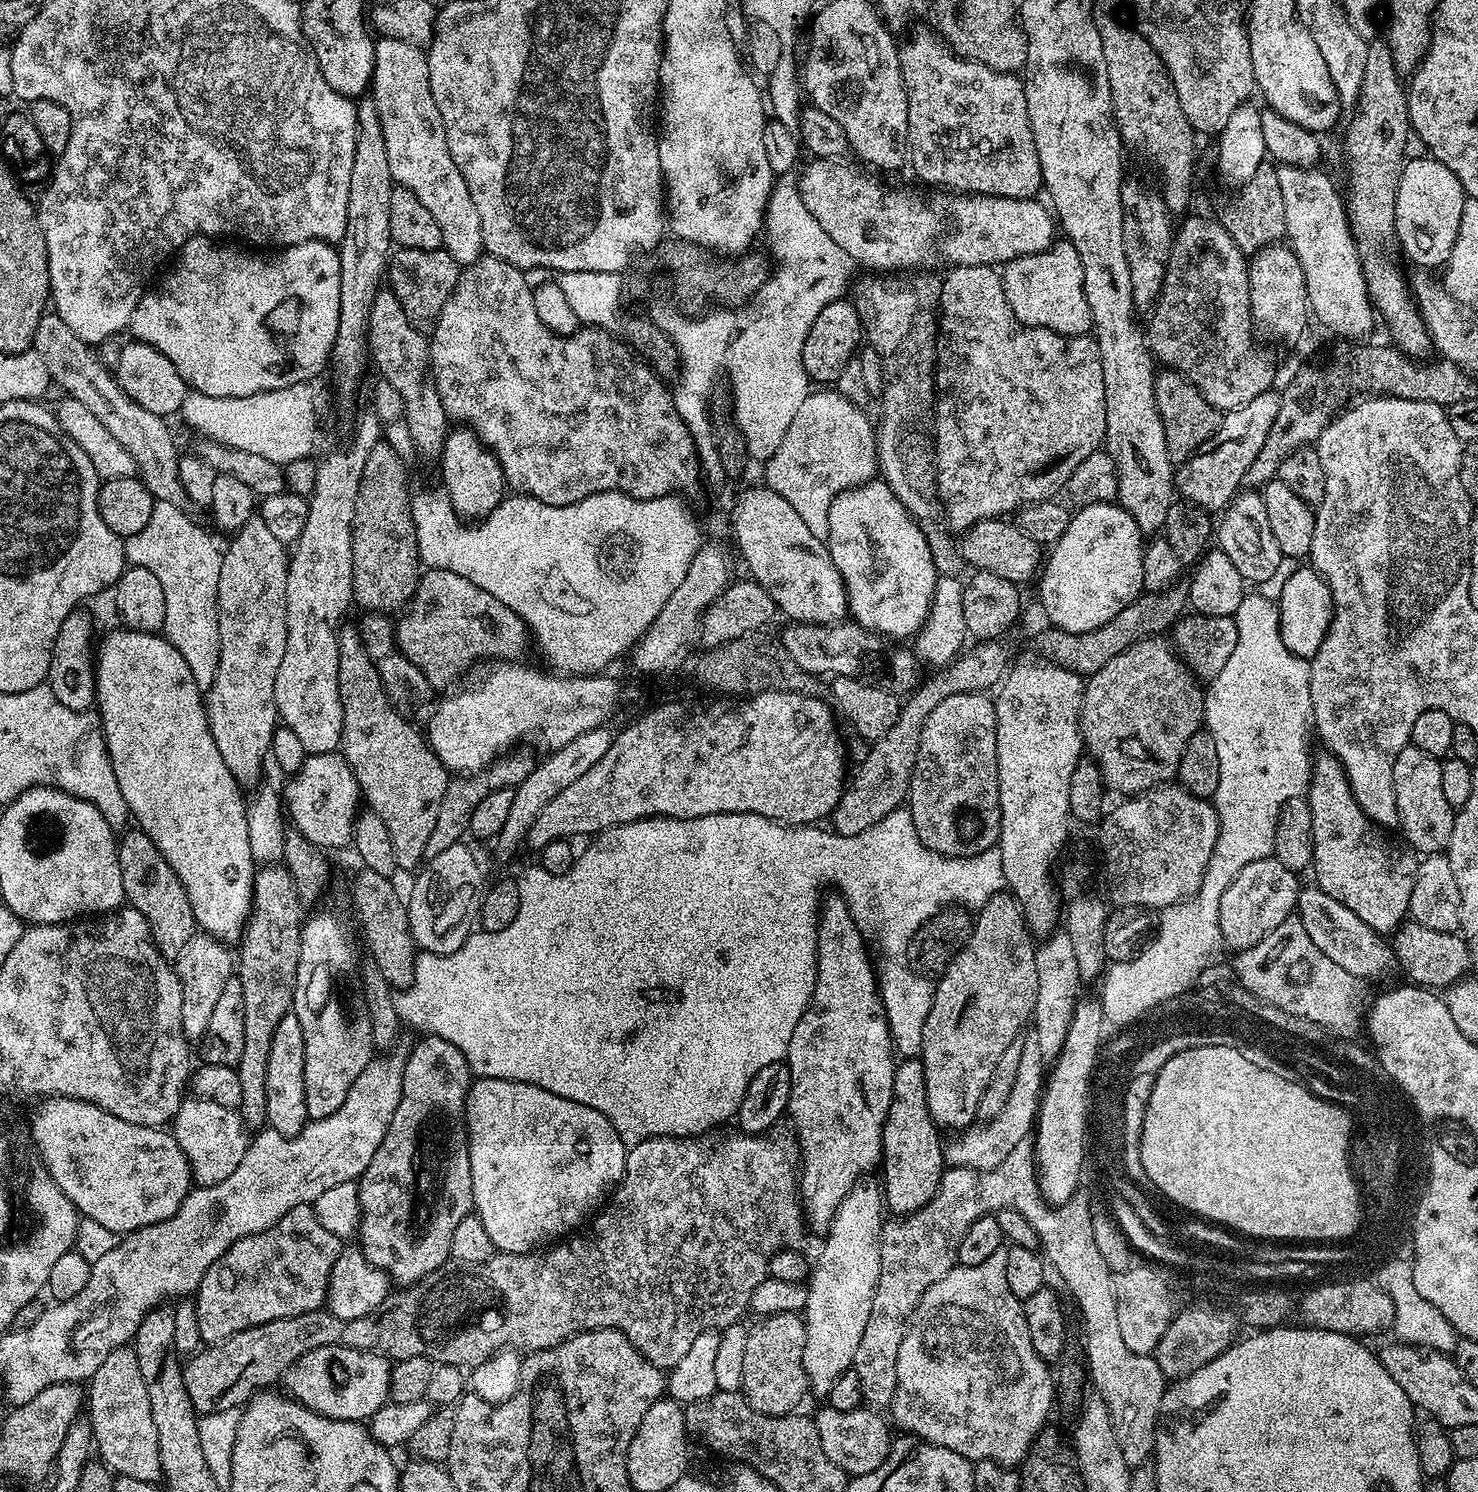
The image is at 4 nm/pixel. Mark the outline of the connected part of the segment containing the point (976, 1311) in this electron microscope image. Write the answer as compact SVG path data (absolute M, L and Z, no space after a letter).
M1006 1251L990 1254L990 1258L986 1258L986 1262L978 1262L978 1266L951 1268L945 1276L938 1278L938 1282L934 1282L934 1286L926 1290L926 1294L922 1294L918 1306L912 1312L911 1320L908 1321L902 1344L898 1346L896 1374L898 1382L890 1405L890 1420L895 1427L896 1424L900 1427L901 1433L917 1436L920 1440L942 1446L946 1450L954 1450L954 1454L962 1454L973 1462L992 1460L995 1464L1016 1466L1023 1461L1040 1429L1049 1423L1048 1411L1052 1408L1052 1392L1054 1396L1054 1372L1042 1358L1038 1358L1038 1354L1034 1354L1034 1346L1030 1343L1030 1330L1026 1330L1024 1305L1017 1296L1010 1294L1010 1286L1006 1283Z

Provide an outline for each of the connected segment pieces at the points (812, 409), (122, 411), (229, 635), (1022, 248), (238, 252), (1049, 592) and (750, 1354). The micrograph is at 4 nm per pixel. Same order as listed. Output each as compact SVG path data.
M832 390L809 391L802 406L798 406L798 411L794 413L790 430L786 430L786 438L782 438L782 446L778 446L776 453L763 465L763 483L782 494L782 498L786 498L786 502L790 502L790 506L794 506L794 511L802 517L802 522L806 522L806 530L823 541L828 538L828 515L836 495L849 486L873 479L878 472L873 421L868 421L867 414L854 401L828 391Z
M46 314L38 322L38 330L34 330L32 348L38 352L39 357L46 362L51 376L51 383L64 391L65 397L82 402L126 450L136 460L136 468L139 479L150 490L150 494L157 501L165 504L183 505L186 497L184 487L178 478L178 462L181 453L176 452L176 440L168 429L169 421L158 414L150 414L122 390L120 383L116 381L115 375L110 371L109 365L100 359L99 355L62 322L54 314Z
M254 514L247 522L238 529L238 531L231 537L232 540L223 549L220 557L220 569L218 570L218 634L220 635L220 653L218 654L218 670L214 674L214 682L206 690L206 707L208 710L208 721L210 722L210 730L214 734L214 742L218 742L218 751L221 752L222 758L226 761L226 766L230 766L230 770L234 774L234 778L241 782L247 782L247 780L256 780L264 772L264 760L266 764L266 757L269 755L272 747L272 735L274 730L278 727L278 717L276 715L276 703L274 702L274 678L278 678L278 666L282 666L282 654L286 654L286 638L288 637L288 623L286 622L286 582L288 581L288 566L290 563L290 552L289 549L282 542L274 538L273 532L270 531L269 527L266 526L266 522L259 514Z
M819 158L809 159L809 164L805 166L804 170L799 173L800 190L803 202L810 210L810 214L814 216L815 221L822 226L826 234L838 242L846 253L856 261L857 265L868 267L868 270L875 270L880 274L892 274L897 270L936 270L939 264L948 263L948 266L955 266L961 268L962 266L982 266L987 264L989 266L1003 266L1008 261L1013 260L1018 256L1025 256L1031 252L1045 252L1046 249L1052 247L1054 237L1052 235L1058 232L1058 224L1054 219L1053 213L1047 207L1044 208L1039 204L1039 199L1029 198L1027 200L1019 200L1018 198L1006 198L1005 196L978 196L975 194L948 194L944 200L944 204L940 200L936 200L931 204L930 201L915 200L908 192L899 192L896 188L884 189L882 185L876 180L871 180L868 176L863 176L856 168L851 168L850 165L844 164L848 162L841 162L840 160L822 160Z
M191 236L178 249L178 255L174 263L163 273L164 281L160 289L145 292L134 314L130 318L128 328L131 335L143 344L154 346L166 354L166 358L172 356L280 356L280 380L293 380L295 384L307 384L315 381L315 376L320 371L327 369L330 364L332 347L338 334L338 322L340 321L340 254L333 245L324 240L307 240L301 244L295 244L283 249L279 254L272 254L267 260L267 255L256 250L249 250L244 246L237 246L232 242L221 242L210 236Z
M1119 503L1085 504L1080 513L1073 515L1066 526L1066 534L1051 545L1049 554L1042 564L1039 573L1040 604L1048 615L1047 623L1053 628L1061 628L1067 632L1085 632L1098 630L1102 622L1110 622L1118 610L1126 610L1130 602L1134 602L1144 591L1142 582L1142 558L1144 557L1145 537L1140 527L1130 518L1126 509Z
M797 1313L774 1314L765 1316L759 1321L760 1325L749 1327L746 1338L746 1355L742 1366L742 1395L747 1398L748 1405L762 1414L771 1416L787 1416L795 1413L796 1408L809 1395L808 1375L802 1362L802 1354L806 1346L806 1330L803 1319Z

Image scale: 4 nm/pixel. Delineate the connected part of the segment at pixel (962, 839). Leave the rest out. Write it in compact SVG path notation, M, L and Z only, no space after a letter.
M963 692L942 698L918 742L918 758L910 778L906 807L912 815L918 838L931 852L943 856L977 856L1000 839L1000 799L998 798L998 758L996 757L996 705L991 695Z

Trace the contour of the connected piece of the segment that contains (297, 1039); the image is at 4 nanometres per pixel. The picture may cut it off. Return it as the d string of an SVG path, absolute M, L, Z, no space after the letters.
M288 1011L270 1038L270 1060L266 1062L267 1127L283 1136L296 1136L309 1122L306 1110L306 1054L302 1042L302 1026Z

